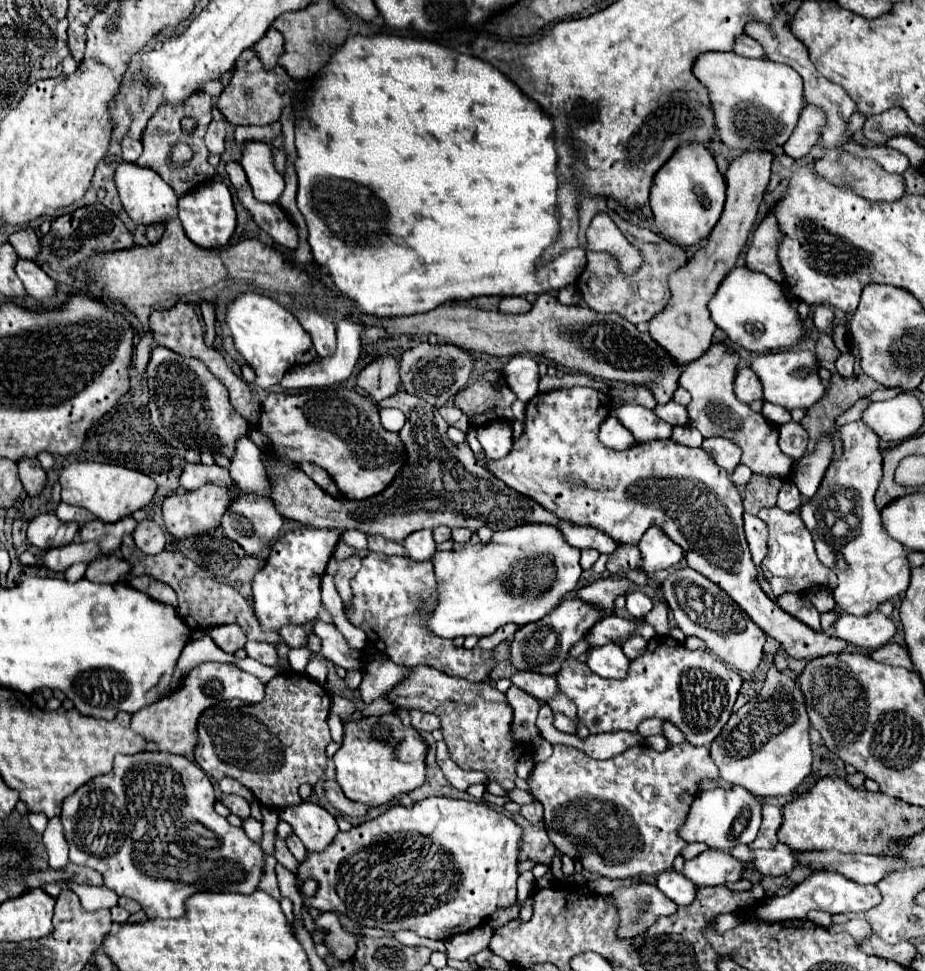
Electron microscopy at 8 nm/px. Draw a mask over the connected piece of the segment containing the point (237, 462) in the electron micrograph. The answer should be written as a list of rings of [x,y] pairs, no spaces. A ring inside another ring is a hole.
[[[241,438],[237,442],[237,454],[231,460],[231,478],[241,492],[253,492],[259,496],[269,496],[269,480],[261,464],[261,450],[249,440]]]

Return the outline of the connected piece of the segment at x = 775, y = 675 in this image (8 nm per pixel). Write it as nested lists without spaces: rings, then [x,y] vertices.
[[[771,668],[761,694],[729,718],[721,736],[713,740],[709,756],[717,764],[721,778],[753,792],[753,796],[789,794],[811,772],[813,754],[807,728],[809,718],[799,684],[787,674]]]

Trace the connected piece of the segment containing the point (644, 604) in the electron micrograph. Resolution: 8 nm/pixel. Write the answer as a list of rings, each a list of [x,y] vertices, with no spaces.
[[[635,590],[635,592],[629,592],[627,594],[627,612],[631,614],[631,616],[635,616],[635,618],[645,618],[647,614],[649,614],[649,610],[653,608],[653,602],[651,602],[651,598],[647,596],[647,594],[643,594],[643,592],[639,592],[639,590]]]

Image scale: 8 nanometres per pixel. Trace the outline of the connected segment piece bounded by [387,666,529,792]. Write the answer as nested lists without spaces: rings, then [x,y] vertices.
[[[413,666],[409,674],[387,692],[387,700],[401,710],[423,710],[441,718],[443,740],[447,744],[451,760],[463,770],[481,770],[489,780],[495,780],[503,790],[513,790],[515,766],[527,746],[513,740],[513,710],[493,684],[467,682],[463,678],[449,678],[433,670],[431,666]]]

